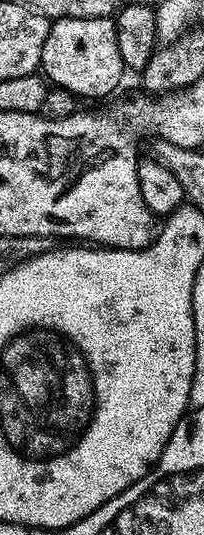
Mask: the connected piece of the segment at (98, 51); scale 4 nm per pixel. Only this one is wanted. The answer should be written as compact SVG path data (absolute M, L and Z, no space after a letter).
M112 17L55 18L48 26L40 69L55 88L70 91L77 98L110 96L119 87L120 80L126 76L124 60L118 51L115 20Z

